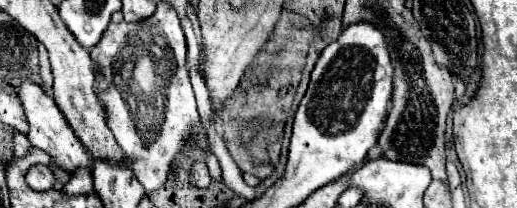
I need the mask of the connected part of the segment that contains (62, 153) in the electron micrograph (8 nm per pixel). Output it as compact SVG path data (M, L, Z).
M23 81L19 85L17 97L25 109L25 117L29 123L29 133L27 139L31 141L33 147L43 149L45 153L55 157L55 163L65 169L67 173L73 173L77 167L93 167L93 157L85 151L85 147L81 145L81 141L75 137L73 129L67 125L67 119L63 117L63 113L59 111L59 107L55 105L53 97L49 97L37 83L31 81Z

